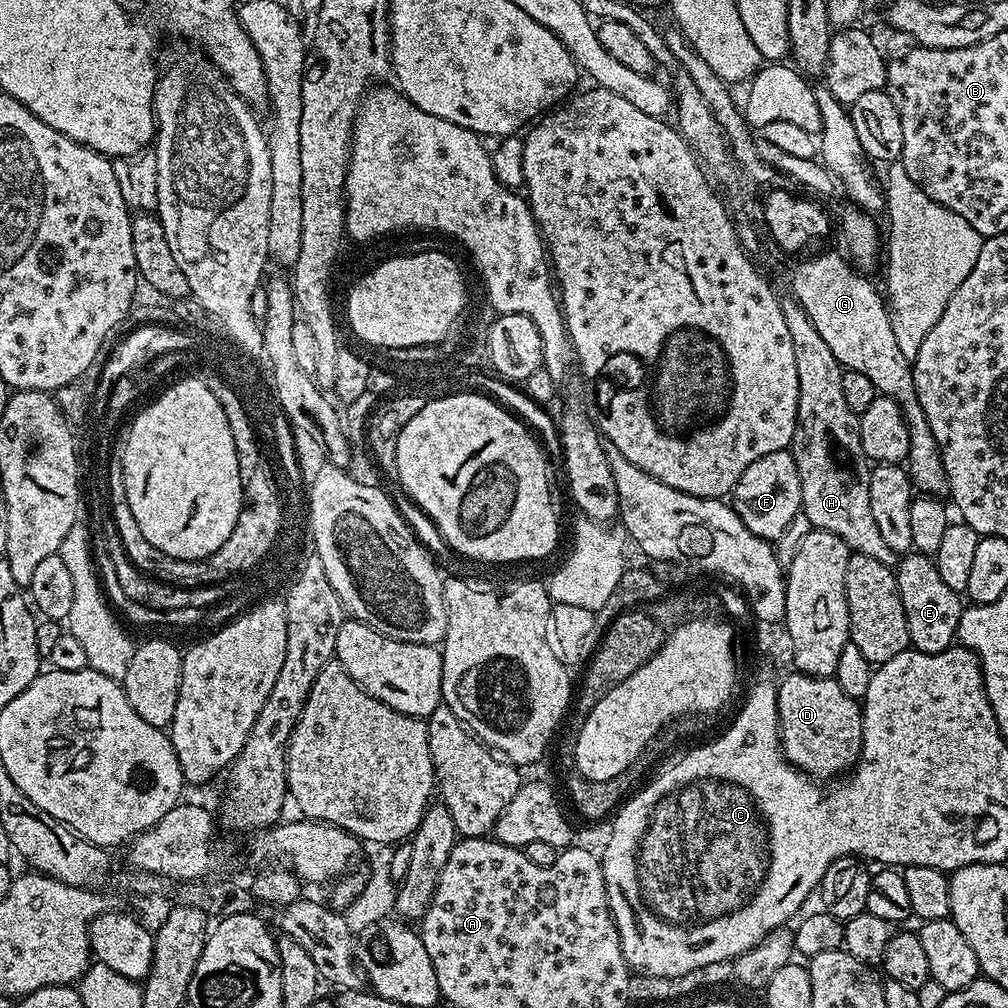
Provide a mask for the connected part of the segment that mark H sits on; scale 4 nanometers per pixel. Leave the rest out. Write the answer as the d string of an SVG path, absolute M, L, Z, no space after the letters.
M786 292L779 297L786 330L794 347L794 364L799 380L798 414L790 451L802 486L801 511L813 529L832 533L845 542L849 551L866 554L893 569L899 564L900 556L883 541L874 523L868 490L870 468L861 450L859 415L849 409L843 397L844 370L795 295Z

